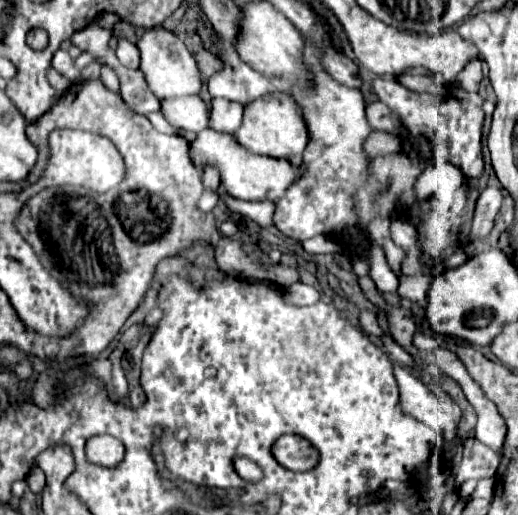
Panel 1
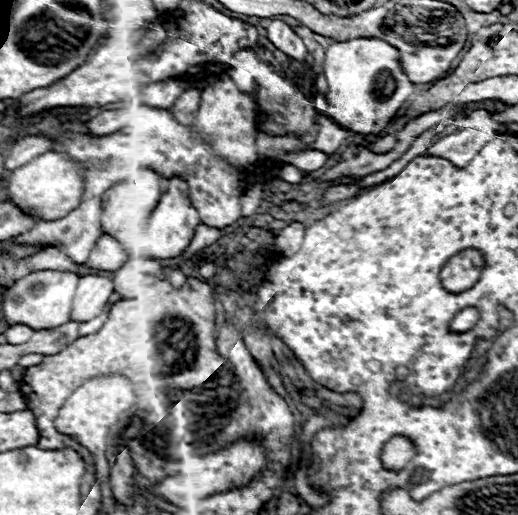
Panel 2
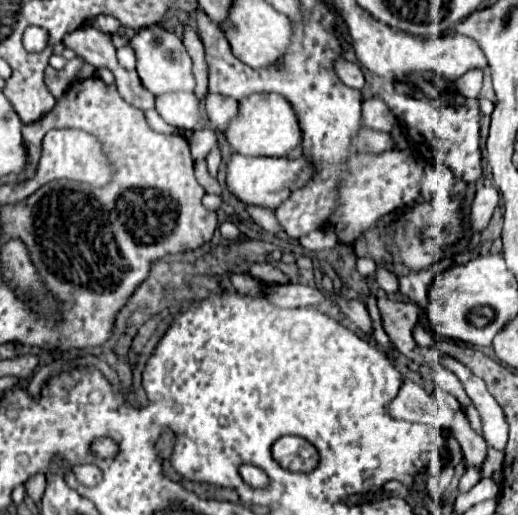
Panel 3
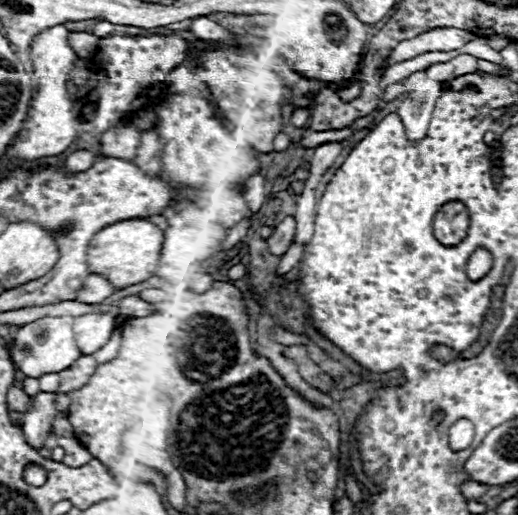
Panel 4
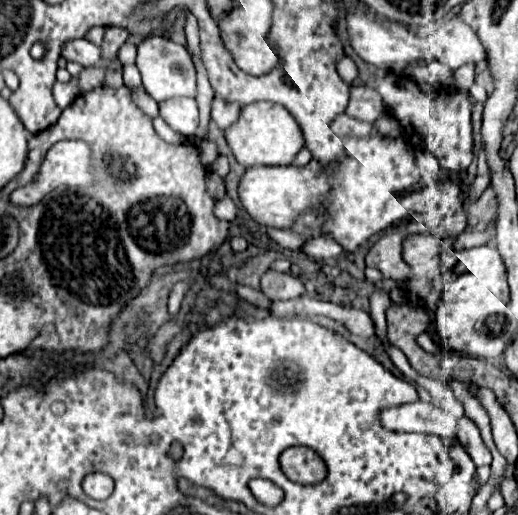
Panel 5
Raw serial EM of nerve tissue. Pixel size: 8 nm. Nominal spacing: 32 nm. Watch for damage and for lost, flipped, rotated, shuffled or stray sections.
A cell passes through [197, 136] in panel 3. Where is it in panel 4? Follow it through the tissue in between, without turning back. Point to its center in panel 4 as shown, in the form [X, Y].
[132, 306]

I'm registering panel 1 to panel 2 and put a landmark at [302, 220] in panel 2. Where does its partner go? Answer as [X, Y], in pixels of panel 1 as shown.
[323, 297]

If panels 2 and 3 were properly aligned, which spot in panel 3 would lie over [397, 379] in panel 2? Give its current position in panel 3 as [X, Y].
[172, 431]

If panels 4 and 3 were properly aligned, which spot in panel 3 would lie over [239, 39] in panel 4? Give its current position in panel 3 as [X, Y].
[476, 229]

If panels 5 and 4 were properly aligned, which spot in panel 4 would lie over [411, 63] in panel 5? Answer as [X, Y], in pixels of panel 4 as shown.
[71, 95]

